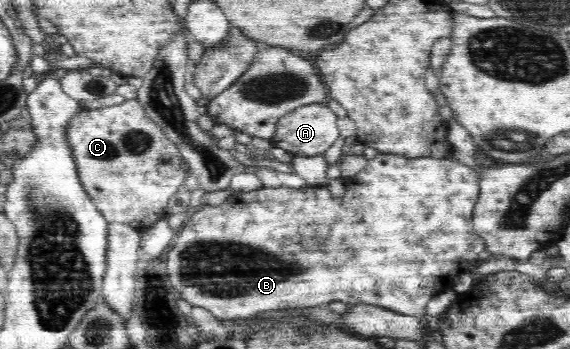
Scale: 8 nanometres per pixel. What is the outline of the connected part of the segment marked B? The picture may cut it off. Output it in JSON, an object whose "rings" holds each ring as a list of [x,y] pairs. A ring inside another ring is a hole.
{"rings":[[[377,153],[377,155],[370,159],[365,166],[365,169],[362,169],[357,175],[354,175],[353,178],[346,180],[347,182],[347,190],[345,191],[343,197],[341,198],[333,198],[329,192],[329,188],[326,187],[311,187],[306,186],[303,188],[293,189],[291,187],[279,187],[277,189],[270,189],[269,187],[262,187],[260,189],[255,190],[254,192],[234,192],[232,196],[229,196],[228,200],[224,201],[220,205],[217,206],[209,206],[202,205],[197,208],[197,211],[191,216],[191,218],[187,219],[188,224],[184,224],[183,227],[178,233],[177,241],[175,241],[175,245],[168,252],[168,257],[166,260],[166,274],[169,276],[170,283],[173,285],[179,293],[181,293],[181,298],[185,299],[189,305],[195,307],[203,307],[203,309],[207,309],[210,311],[217,319],[231,319],[235,321],[241,321],[245,318],[251,318],[255,316],[257,313],[262,313],[264,311],[271,310],[294,310],[296,308],[304,308],[304,307],[317,307],[317,306],[326,306],[330,301],[342,301],[345,304],[367,304],[382,307],[383,309],[388,309],[401,315],[413,316],[413,317],[425,317],[425,307],[427,307],[427,302],[431,297],[435,297],[438,293],[445,291],[447,288],[451,288],[454,283],[458,281],[458,276],[462,273],[471,274],[473,269],[475,269],[480,260],[478,259],[479,253],[485,250],[485,242],[482,237],[479,237],[475,231],[473,231],[473,227],[471,227],[471,213],[473,213],[473,209],[475,207],[475,203],[477,203],[477,199],[480,195],[480,177],[479,172],[477,170],[473,170],[473,168],[455,160],[454,158],[436,158],[436,157],[416,157],[416,158],[407,158],[402,155],[395,155],[393,153]]]}

